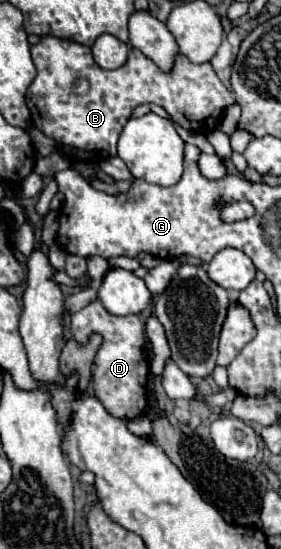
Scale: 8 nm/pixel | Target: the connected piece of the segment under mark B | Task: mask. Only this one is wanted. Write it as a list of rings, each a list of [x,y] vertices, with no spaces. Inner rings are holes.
[[[43,36],[39,44],[31,46],[31,58],[33,64],[37,68],[37,76],[31,82],[29,90],[27,90],[27,108],[31,110],[31,118],[33,124],[45,132],[47,136],[55,138],[57,142],[57,150],[69,158],[71,162],[101,162],[105,158],[111,158],[117,154],[117,138],[125,126],[125,122],[129,120],[129,114],[135,106],[139,104],[157,104],[163,106],[167,110],[167,114],[179,122],[183,128],[193,130],[193,132],[211,132],[217,128],[223,110],[227,106],[231,106],[235,102],[233,94],[221,84],[221,80],[217,78],[215,70],[211,68],[209,62],[205,64],[193,64],[191,60],[187,60],[183,54],[177,56],[175,68],[171,70],[171,74],[161,72],[141,50],[131,50],[127,62],[117,68],[117,70],[103,70],[95,64],[91,50],[83,44],[77,44],[73,40],[63,40],[63,38],[55,38],[55,36]],[[77,78],[87,78],[91,88],[87,96],[75,96],[71,92],[71,84]]]

